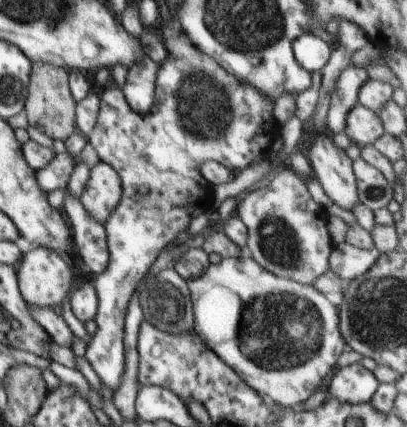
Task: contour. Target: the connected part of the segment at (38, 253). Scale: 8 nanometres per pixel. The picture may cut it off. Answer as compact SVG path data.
M28 247L17 264L17 283L20 294L28 305L39 309L52 309L61 304L75 288L76 278L72 275L72 266L68 259L62 258L56 251L46 247Z

